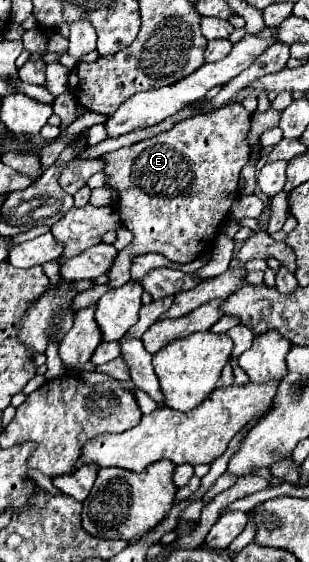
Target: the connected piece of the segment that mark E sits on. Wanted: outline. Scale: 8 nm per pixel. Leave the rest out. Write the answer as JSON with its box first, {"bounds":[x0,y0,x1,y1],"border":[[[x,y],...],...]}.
{"bounds":[102,105,250,287],"border":[[[228,105],[212,111],[210,115],[198,115],[176,123],[172,129],[138,141],[130,147],[122,147],[102,155],[106,185],[118,191],[116,211],[126,229],[132,231],[132,243],[120,251],[108,269],[108,287],[122,287],[130,281],[130,267],[134,255],[160,253],[174,263],[190,263],[202,253],[212,249],[220,225],[228,219],[232,201],[236,199],[238,179],[242,167],[250,159],[250,143],[246,141],[250,131],[250,113],[242,105]]]}

